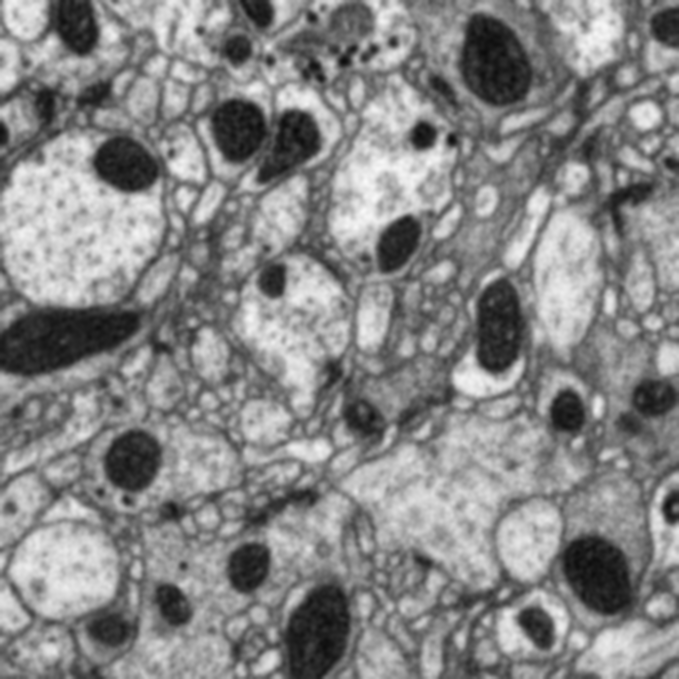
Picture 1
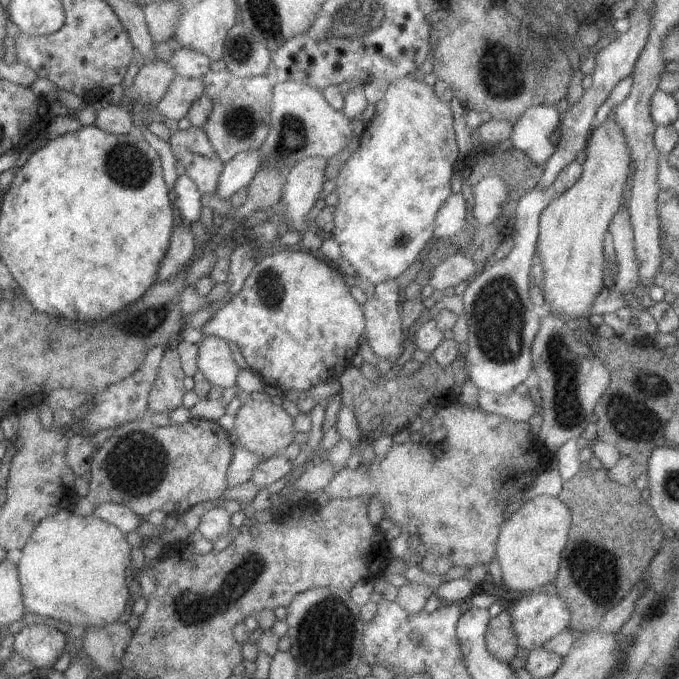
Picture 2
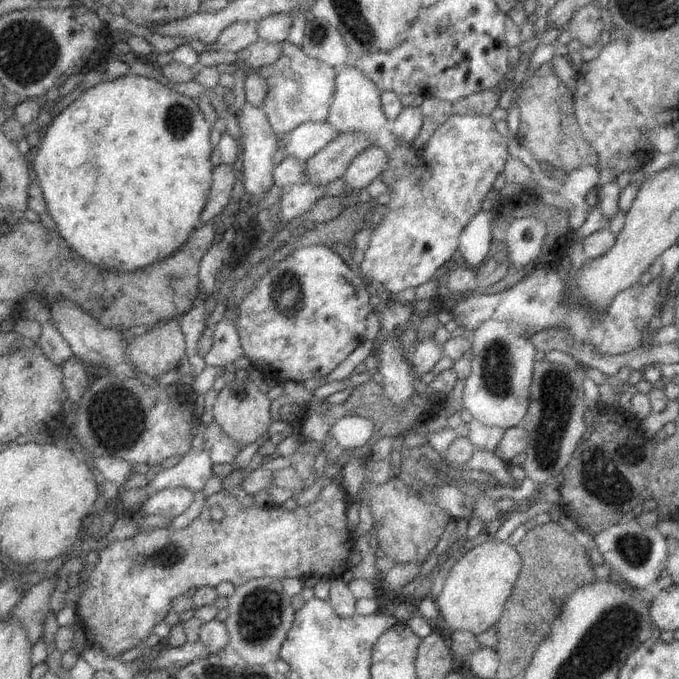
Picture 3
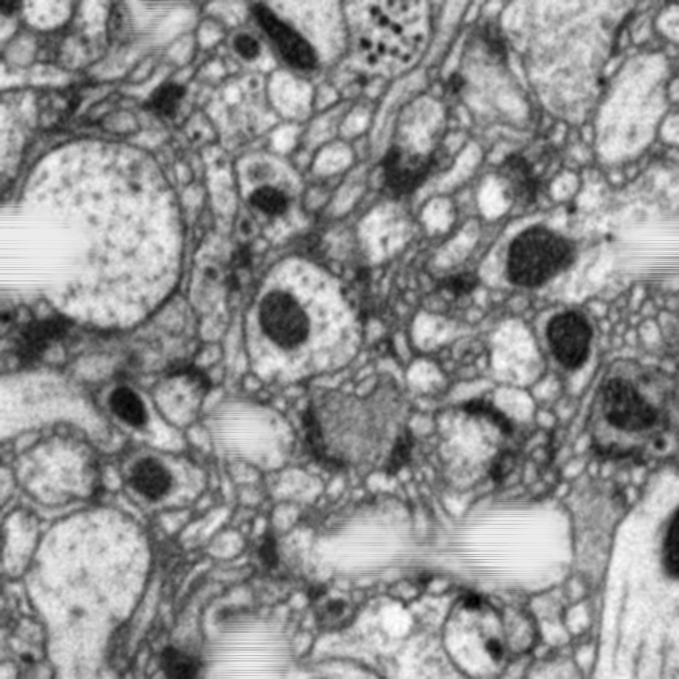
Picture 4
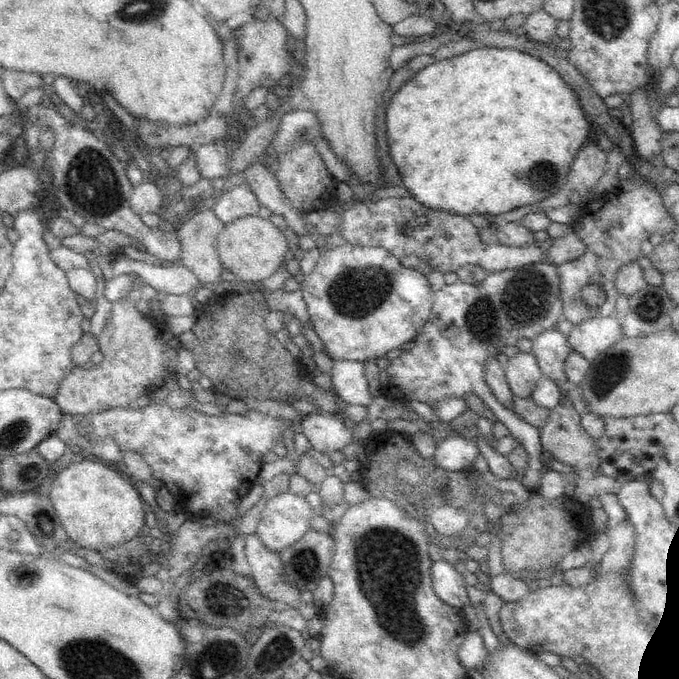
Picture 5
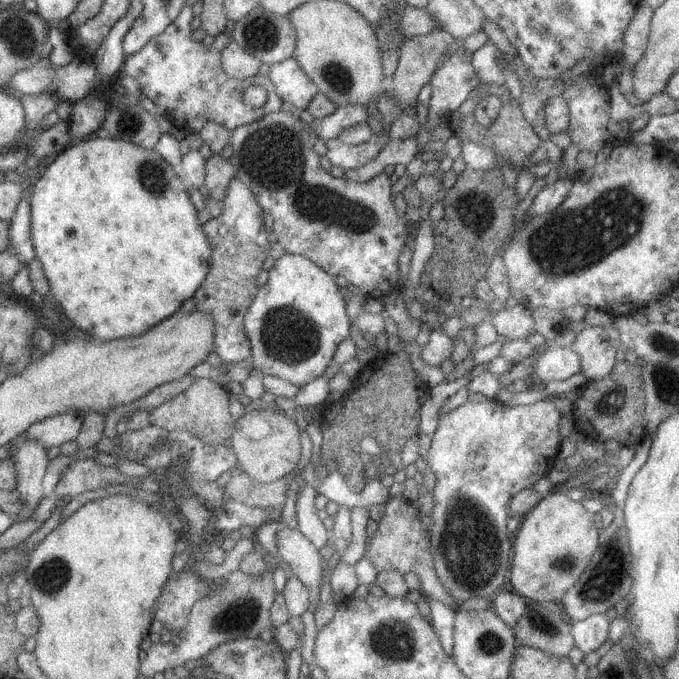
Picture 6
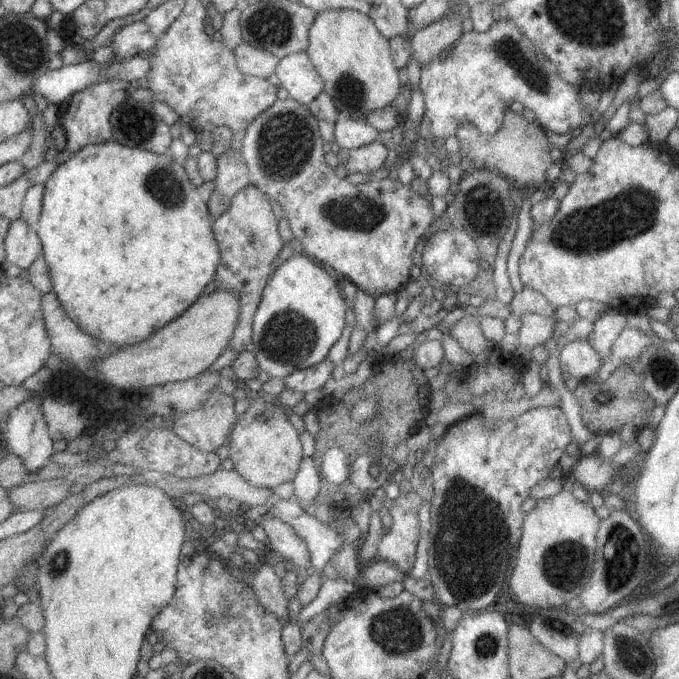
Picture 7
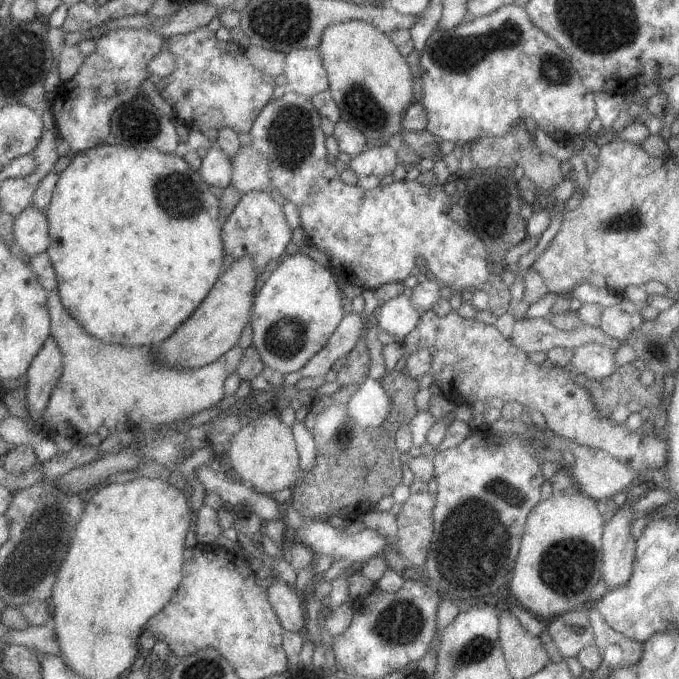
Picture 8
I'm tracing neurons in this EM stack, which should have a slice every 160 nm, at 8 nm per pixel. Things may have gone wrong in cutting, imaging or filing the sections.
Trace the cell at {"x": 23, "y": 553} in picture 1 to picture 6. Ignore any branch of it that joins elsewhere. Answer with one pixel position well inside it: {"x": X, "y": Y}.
{"x": 93, "y": 581}

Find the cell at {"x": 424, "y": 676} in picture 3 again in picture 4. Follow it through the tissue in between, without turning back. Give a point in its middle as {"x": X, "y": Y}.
{"x": 521, "y": 636}

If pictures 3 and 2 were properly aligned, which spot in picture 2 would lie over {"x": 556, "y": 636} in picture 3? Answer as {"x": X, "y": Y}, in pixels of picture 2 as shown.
{"x": 622, "y": 574}

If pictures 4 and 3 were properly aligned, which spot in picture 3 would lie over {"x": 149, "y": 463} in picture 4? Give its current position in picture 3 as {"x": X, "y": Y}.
{"x": 124, "y": 412}

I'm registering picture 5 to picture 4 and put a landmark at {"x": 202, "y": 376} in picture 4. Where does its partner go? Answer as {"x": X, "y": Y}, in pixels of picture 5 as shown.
{"x": 329, "y": 198}

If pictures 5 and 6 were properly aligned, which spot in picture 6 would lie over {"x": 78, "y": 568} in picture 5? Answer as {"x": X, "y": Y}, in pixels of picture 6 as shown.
{"x": 612, "y": 554}

